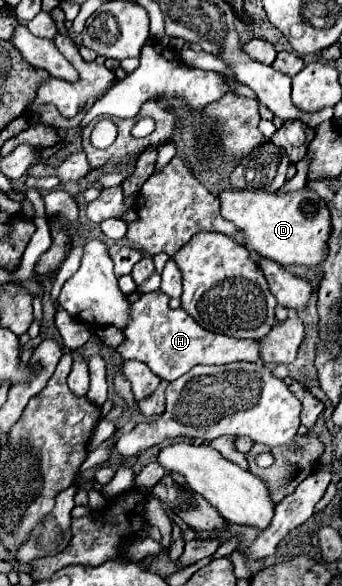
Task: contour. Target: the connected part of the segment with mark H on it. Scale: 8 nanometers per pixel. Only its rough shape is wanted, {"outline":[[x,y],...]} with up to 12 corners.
{"outline":[[161,290],[131,304],[117,346],[169,382],[257,362],[259,340],[201,328]]}

